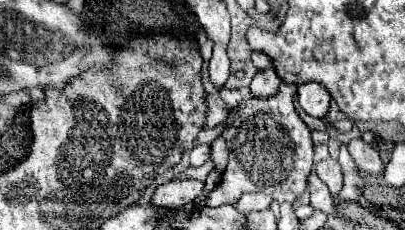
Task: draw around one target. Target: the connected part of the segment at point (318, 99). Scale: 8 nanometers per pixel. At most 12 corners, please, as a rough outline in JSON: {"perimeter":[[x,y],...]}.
{"perimeter":[[317,82],[301,86],[301,108],[325,118],[329,92]]}

